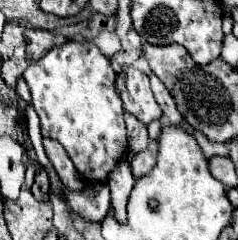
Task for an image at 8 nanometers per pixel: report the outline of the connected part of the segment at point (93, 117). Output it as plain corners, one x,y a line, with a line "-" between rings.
69,40
63,46
51,48
41,60
33,62
23,72
23,78
29,84
33,106
41,118
41,134
57,140
65,148
77,172
87,182
107,182
107,176
115,170
127,152
127,132
123,120
125,110
121,106
121,98
117,98
115,92
115,70
111,68
109,58
103,56
101,50
91,42

